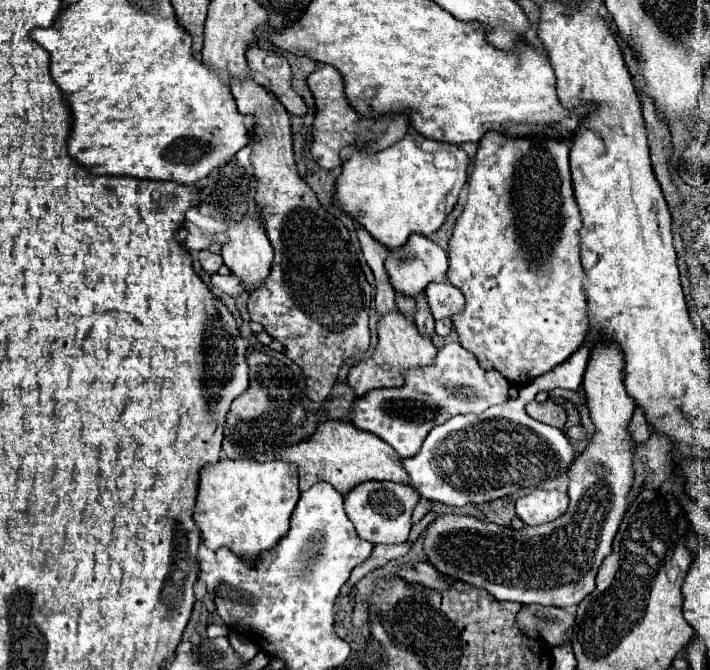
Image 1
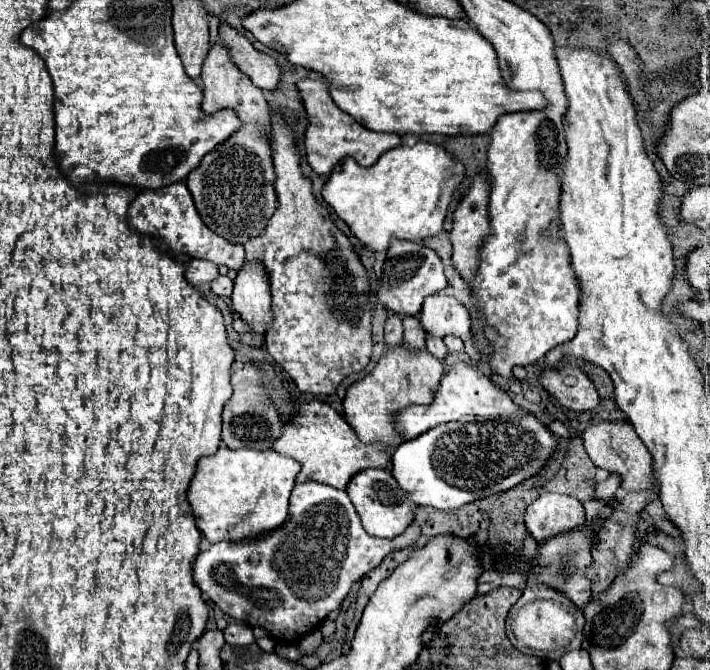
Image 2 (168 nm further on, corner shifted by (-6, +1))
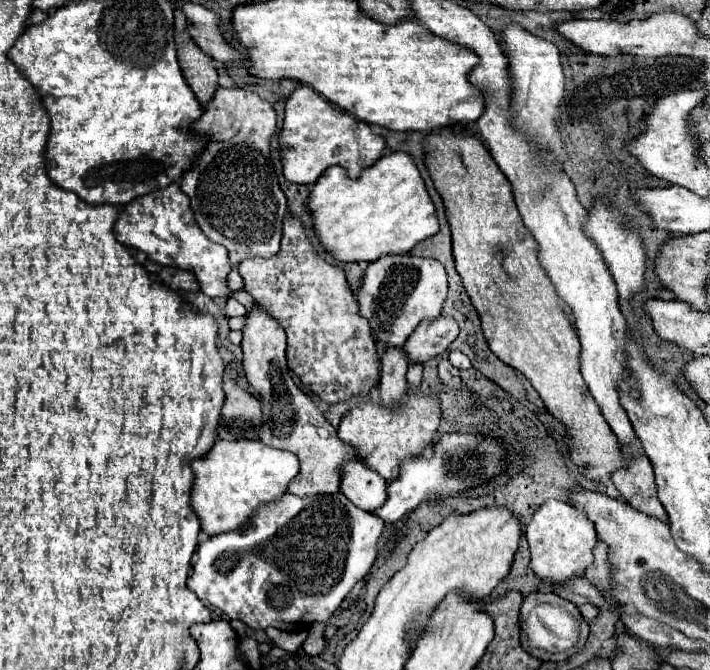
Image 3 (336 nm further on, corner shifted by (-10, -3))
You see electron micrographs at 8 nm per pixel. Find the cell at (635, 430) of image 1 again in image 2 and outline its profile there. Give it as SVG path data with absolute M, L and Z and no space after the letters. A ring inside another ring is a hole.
M601 422L595 426L589 426L583 432L583 444L597 468L607 470L609 474L619 474L621 488L627 492L639 492L639 490L651 490L653 486L653 460L637 432L629 422Z

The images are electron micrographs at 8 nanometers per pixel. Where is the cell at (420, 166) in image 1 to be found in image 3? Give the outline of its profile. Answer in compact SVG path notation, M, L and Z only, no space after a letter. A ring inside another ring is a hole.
M407 152L385 154L359 178L347 178L347 170L331 166L313 184L309 208L323 248L341 262L375 262L383 254L405 254L439 232L435 206L413 156Z

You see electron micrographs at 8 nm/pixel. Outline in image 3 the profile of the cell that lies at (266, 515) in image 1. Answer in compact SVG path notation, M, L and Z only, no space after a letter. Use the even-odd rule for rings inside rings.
M217 440L207 458L193 464L195 484L191 488L191 508L207 536L239 530L263 504L277 502L289 482L299 474L299 460L287 450L271 448L263 442L225 442Z

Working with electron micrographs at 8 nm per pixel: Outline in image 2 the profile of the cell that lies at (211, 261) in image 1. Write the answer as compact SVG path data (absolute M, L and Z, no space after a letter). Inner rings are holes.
M191 260L185 266L185 278L189 284L193 284L195 288L203 286L205 282L211 282L215 276L219 276L219 270L213 262L209 260Z

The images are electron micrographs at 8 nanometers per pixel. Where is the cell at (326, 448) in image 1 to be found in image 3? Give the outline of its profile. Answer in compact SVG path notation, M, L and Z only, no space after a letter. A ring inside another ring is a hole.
M257 302L245 316L241 348L247 380L261 394L263 404L263 426L259 430L261 442L273 448L289 450L297 454L301 462L299 476L291 480L291 486L287 490L295 496L339 492L341 466L351 460L361 460L359 458L361 454L337 436L337 428L333 428L321 414L321 410L313 404L313 400L295 386L285 360L285 330L279 328L279 322L273 316L269 316L267 310L263 310Z

